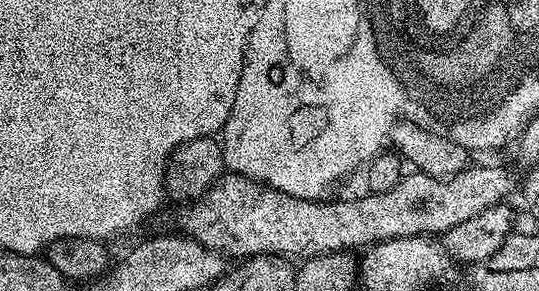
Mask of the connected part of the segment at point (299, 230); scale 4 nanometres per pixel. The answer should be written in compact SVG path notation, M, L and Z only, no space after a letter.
M473 166L465 168L460 174L445 180L421 172L408 172L388 192L368 192L365 193L365 198L356 198L353 202L307 202L304 198L286 196L269 186L252 182L241 174L229 173L221 177L206 200L197 201L193 210L185 212L182 230L187 237L195 238L216 253L229 259L236 258L235 260L252 258L256 254L279 254L289 260L307 260L323 254L352 252L355 251L355 246L367 248L378 242L388 242L392 238L442 236L450 228L454 228L454 224L462 224L478 216L478 212L486 212L486 208L501 205L508 200L516 186L515 176L504 166L472 168Z

